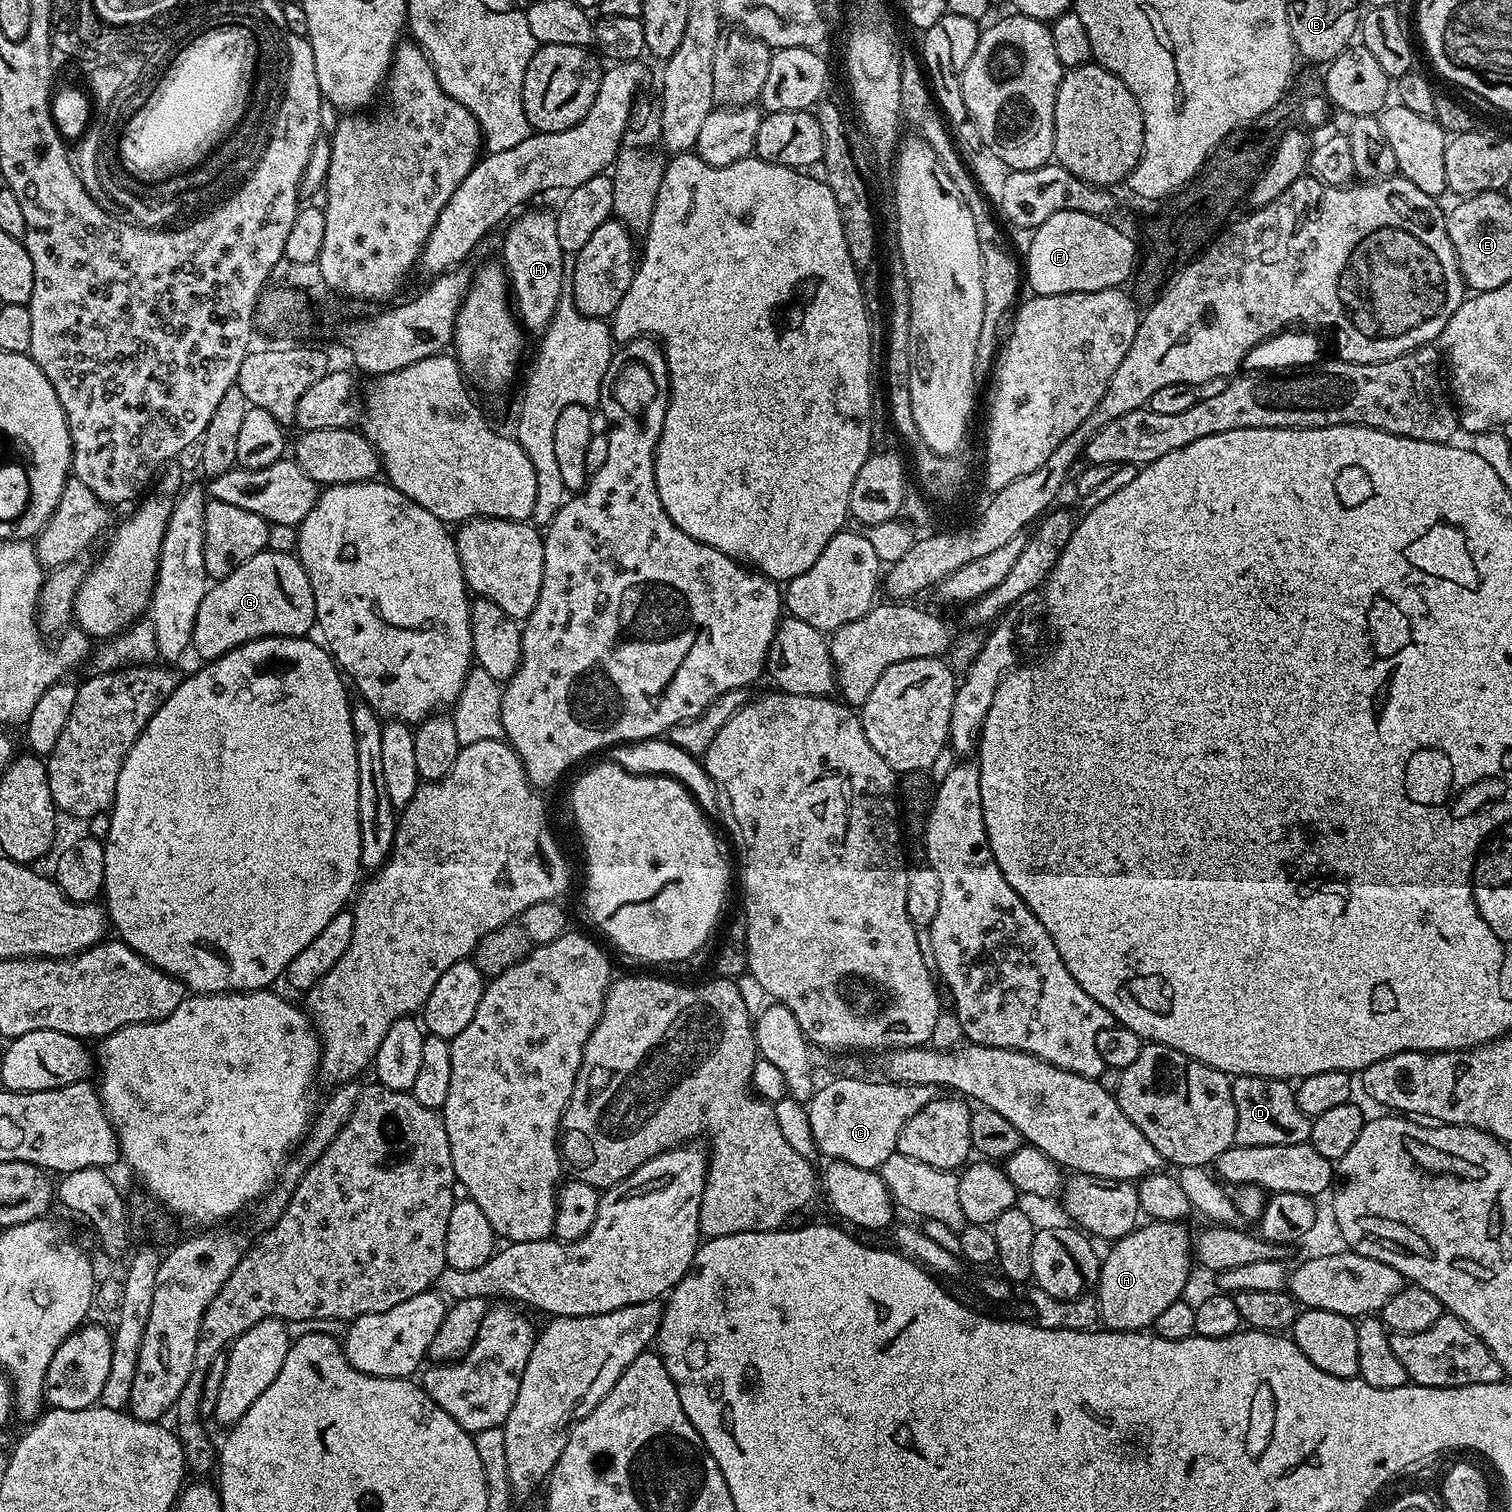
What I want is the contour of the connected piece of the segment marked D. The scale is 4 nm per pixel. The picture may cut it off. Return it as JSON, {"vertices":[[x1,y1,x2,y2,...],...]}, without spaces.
{"vertices":[[1238,1076,1232,1080,1236,1111,1236,1144,1239,1146,1286,1146,1312,1139,1312,1120,1298,1110,1296,1093,1287,1080,1265,1076]]}

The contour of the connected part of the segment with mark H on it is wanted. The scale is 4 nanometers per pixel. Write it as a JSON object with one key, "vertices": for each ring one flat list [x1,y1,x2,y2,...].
{"vertices":[[551,211,528,212,517,224,511,224,507,225,508,233,504,236,502,267,508,273,514,311,525,333,543,334,566,288,566,253,558,243,556,217]]}

